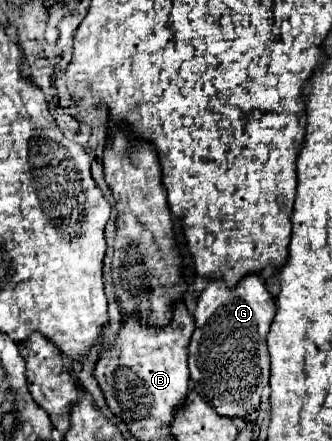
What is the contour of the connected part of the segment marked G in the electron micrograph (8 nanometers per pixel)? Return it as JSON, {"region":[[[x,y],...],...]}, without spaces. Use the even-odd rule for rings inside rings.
{"region":[[[248,274],[236,286],[228,286],[222,278],[212,278],[202,290],[194,320],[196,330],[190,340],[190,380],[194,390],[212,404],[222,416],[252,416],[266,398],[270,356],[266,350],[266,334],[272,324],[276,306],[264,286],[260,274]]]}

